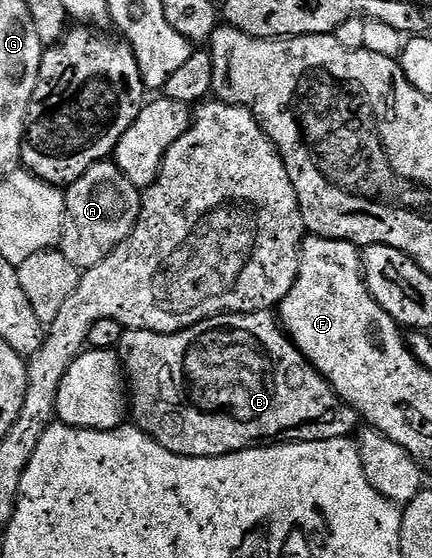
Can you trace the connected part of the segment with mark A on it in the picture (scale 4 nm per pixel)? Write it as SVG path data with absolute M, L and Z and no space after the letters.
M102 161L91 165L83 177L68 184L65 191L65 229L59 249L71 265L88 269L99 265L135 229L141 212L142 192L125 176L116 163Z

